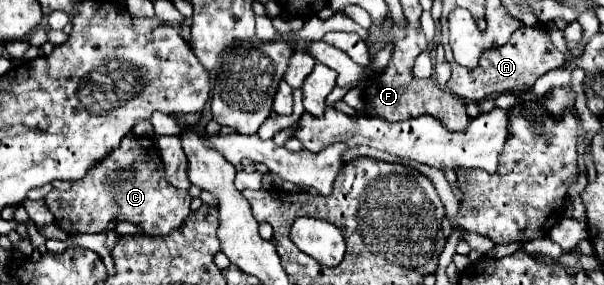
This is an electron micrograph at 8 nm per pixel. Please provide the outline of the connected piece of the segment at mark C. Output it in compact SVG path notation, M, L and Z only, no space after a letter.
M131 133L123 137L121 147L111 151L111 157L105 157L101 163L93 165L83 179L73 181L69 191L61 193L53 189L47 201L51 213L63 213L53 217L55 225L67 235L109 231L115 223L123 221L135 223L147 235L169 235L185 225L187 217L191 215L189 205L189 193L167 183L157 149L153 145L143 147Z

